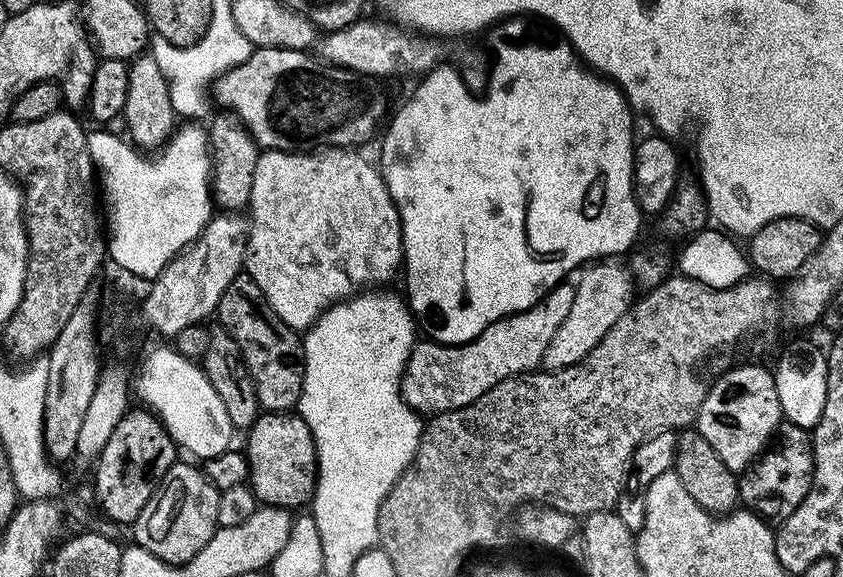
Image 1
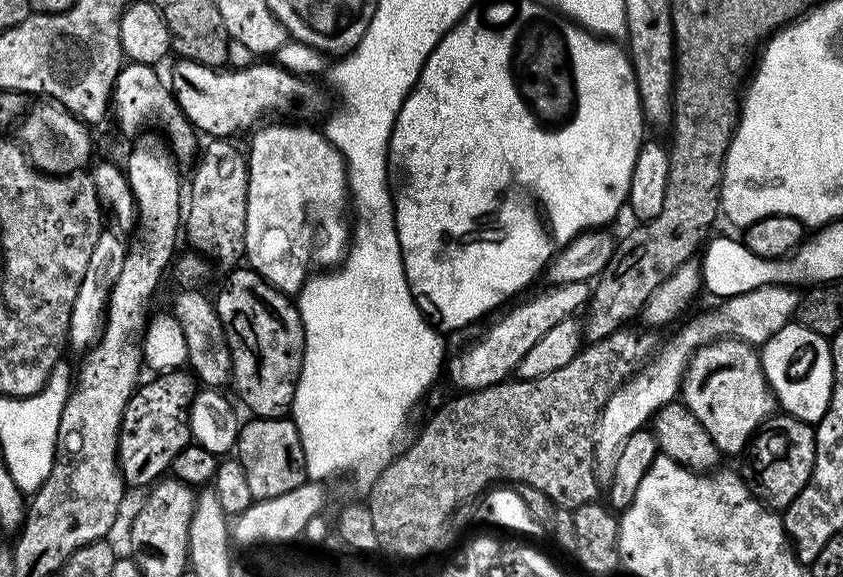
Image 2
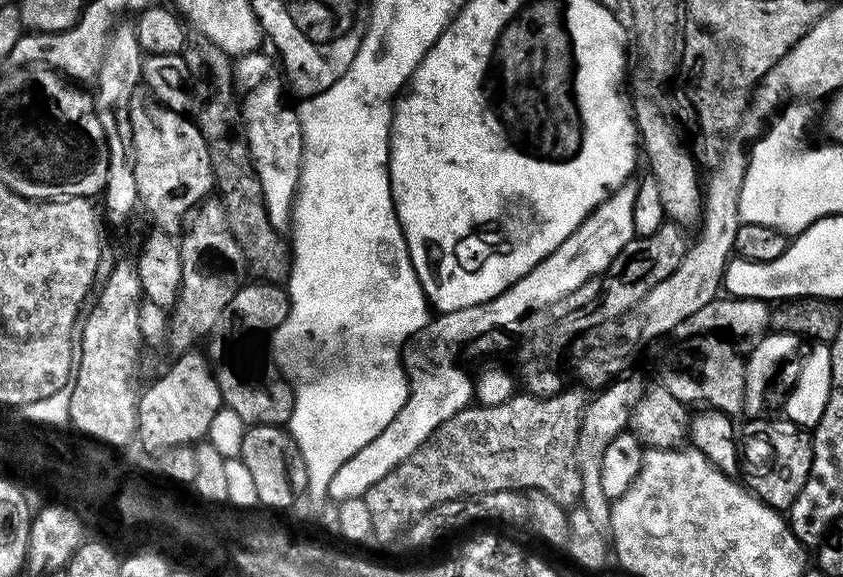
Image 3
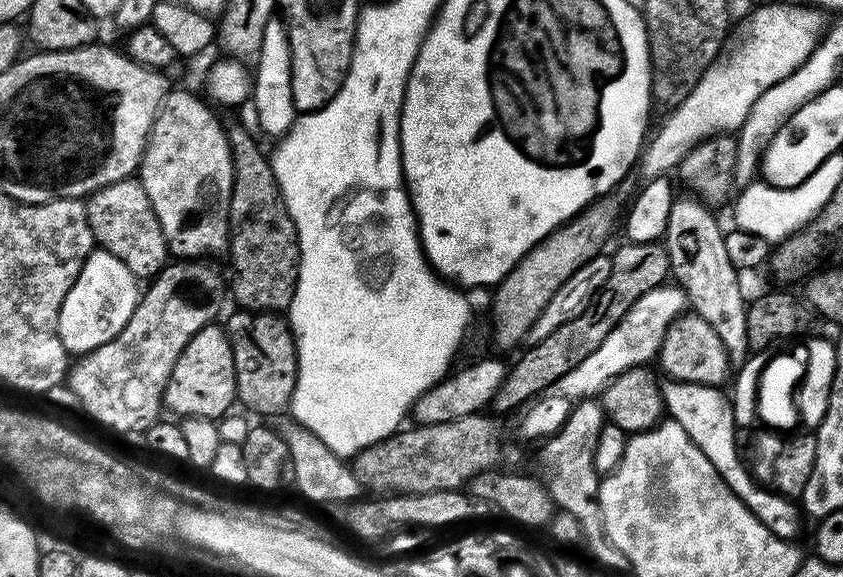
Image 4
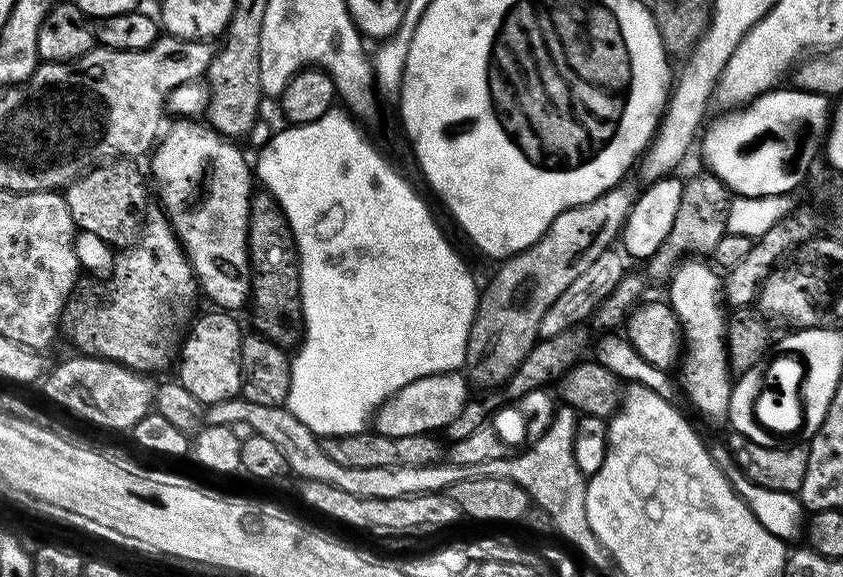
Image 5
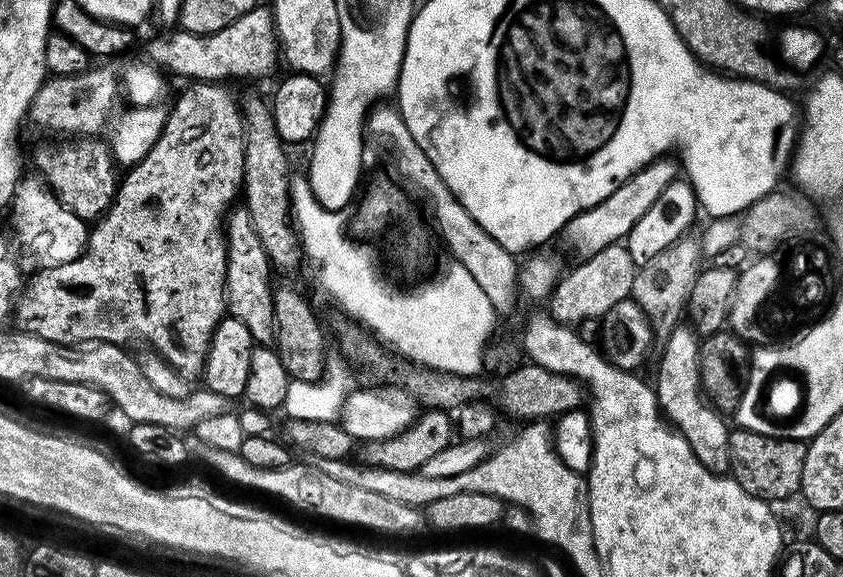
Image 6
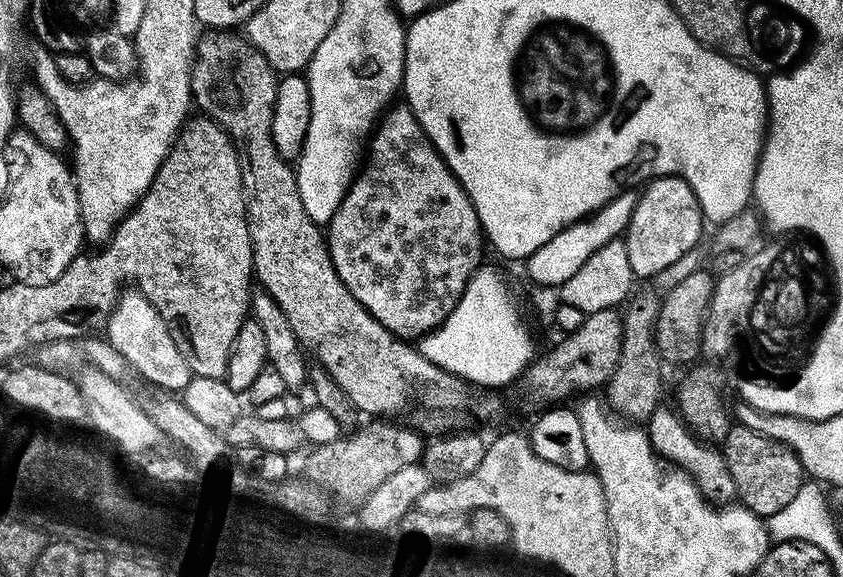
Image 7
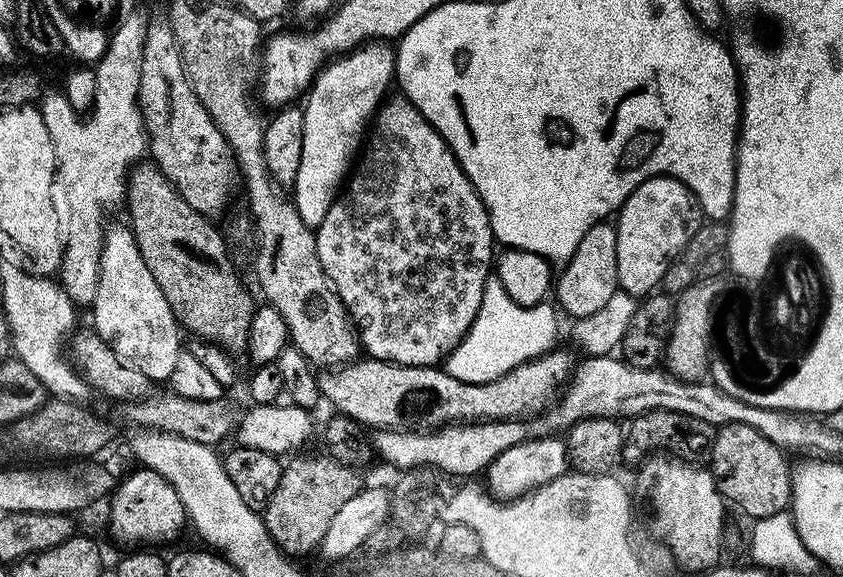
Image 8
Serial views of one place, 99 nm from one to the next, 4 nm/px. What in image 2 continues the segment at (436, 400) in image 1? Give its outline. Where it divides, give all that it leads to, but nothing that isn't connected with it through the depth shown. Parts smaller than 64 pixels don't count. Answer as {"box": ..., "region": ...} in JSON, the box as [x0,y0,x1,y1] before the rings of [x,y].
{"box":[449,282,591,392],"region":[[[585,282],[563,284],[555,287],[552,290],[554,292],[516,307],[502,322],[490,329],[480,342],[464,353],[459,361],[449,361],[451,378],[466,392],[503,383],[510,376],[508,374],[513,375],[519,369],[540,338],[564,319],[573,317],[578,308],[583,309],[591,301],[591,289],[591,285]]]}

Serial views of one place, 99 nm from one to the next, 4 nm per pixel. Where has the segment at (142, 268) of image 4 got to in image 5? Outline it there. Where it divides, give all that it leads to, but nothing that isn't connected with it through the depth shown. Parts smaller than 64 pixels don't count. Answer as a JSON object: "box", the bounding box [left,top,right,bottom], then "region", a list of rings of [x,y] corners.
{"box":[63,158,144,246],"region":[[[121,158],[107,166],[97,166],[63,189],[64,201],[70,206],[79,231],[96,234],[111,246],[127,246],[135,241],[138,224],[136,228],[136,216],[132,211],[144,200],[144,176],[132,164],[135,163]]]}

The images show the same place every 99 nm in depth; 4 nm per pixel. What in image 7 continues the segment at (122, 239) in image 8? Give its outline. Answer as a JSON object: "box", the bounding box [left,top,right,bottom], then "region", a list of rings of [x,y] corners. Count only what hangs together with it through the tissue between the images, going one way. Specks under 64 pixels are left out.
{"box":[106,290,193,394],"region":[[[138,290],[121,291],[116,305],[112,307],[106,321],[106,338],[122,354],[125,365],[132,368],[144,380],[157,384],[158,389],[168,394],[183,393],[184,388],[192,380],[193,375],[186,358],[174,346],[174,338],[170,338],[170,330],[166,330],[166,322],[158,314],[158,310]]]}

